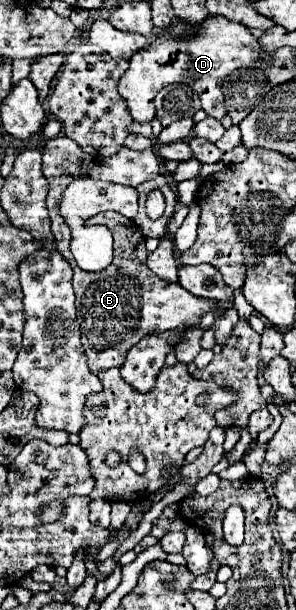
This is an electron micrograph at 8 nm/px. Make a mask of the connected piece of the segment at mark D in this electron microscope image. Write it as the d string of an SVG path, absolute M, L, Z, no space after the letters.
M211 16L199 26L205 28L205 36L197 36L197 40L189 40L189 44L153 40L145 52L137 52L137 56L133 56L129 70L119 80L119 96L125 100L135 122L151 122L155 118L153 98L167 84L191 84L191 88L199 94L201 108L207 116L221 120L227 114L223 100L223 78L257 62L261 58L261 48L245 26L221 20L219 16Z

